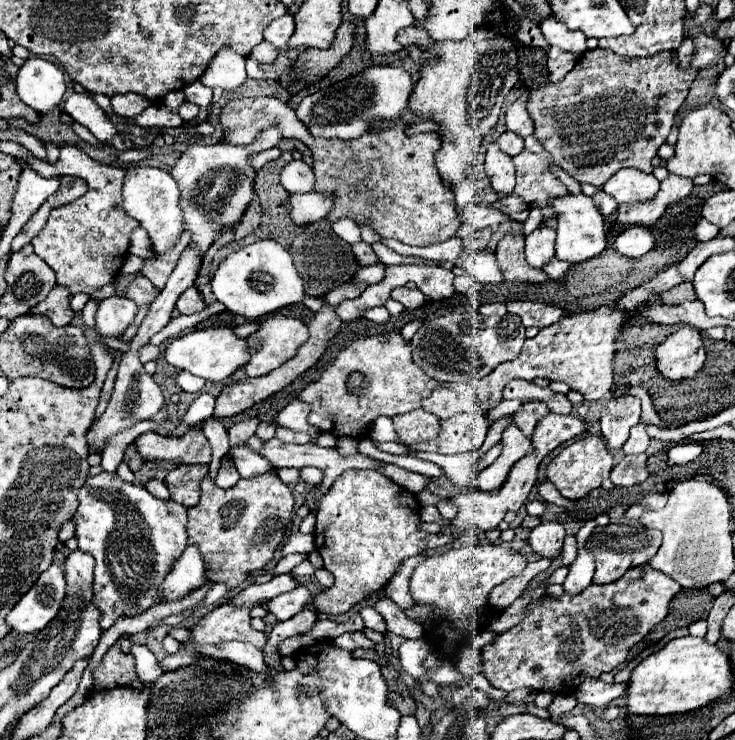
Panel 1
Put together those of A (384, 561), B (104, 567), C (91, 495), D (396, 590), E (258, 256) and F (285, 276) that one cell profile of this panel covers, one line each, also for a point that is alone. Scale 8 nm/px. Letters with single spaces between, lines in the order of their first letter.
A
B C
D
E F

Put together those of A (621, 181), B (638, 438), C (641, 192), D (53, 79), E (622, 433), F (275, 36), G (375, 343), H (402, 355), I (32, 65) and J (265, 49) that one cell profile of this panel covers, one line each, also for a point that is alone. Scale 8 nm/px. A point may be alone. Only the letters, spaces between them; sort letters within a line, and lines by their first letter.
A C
B
D I
E
F
G H
J

